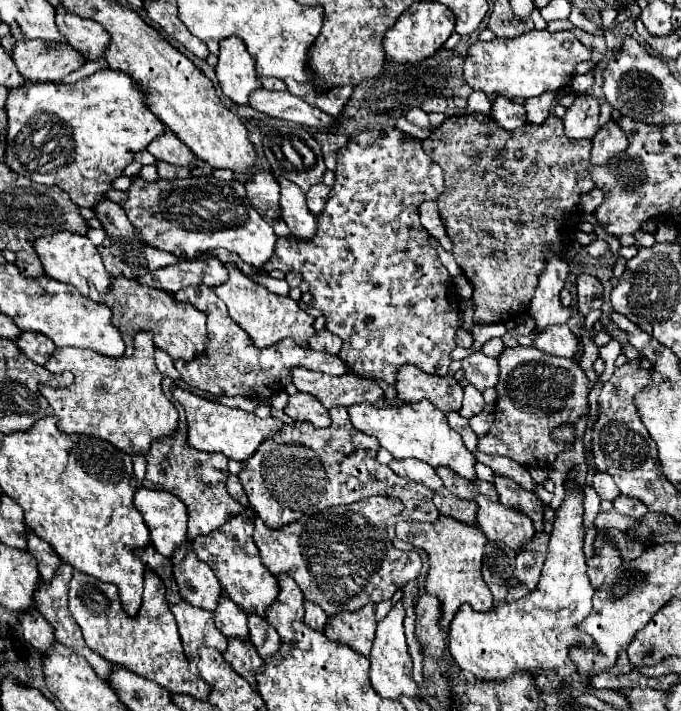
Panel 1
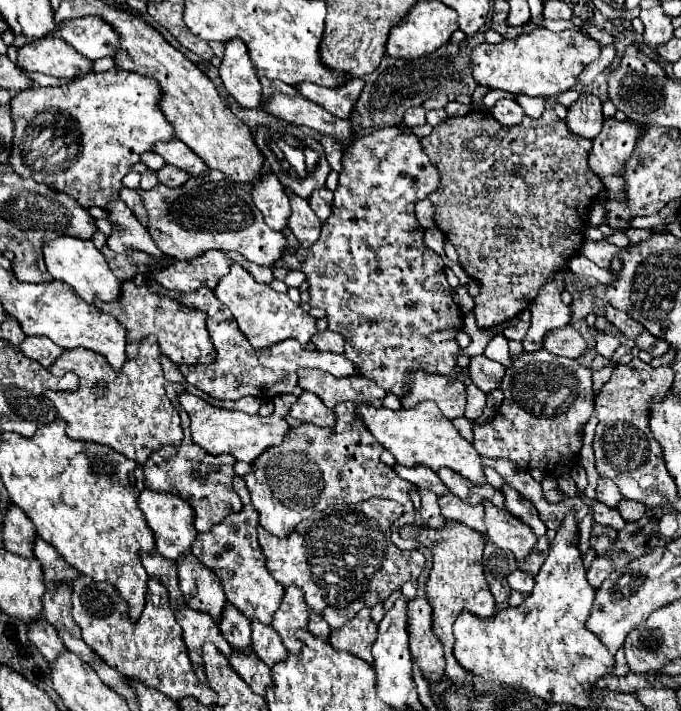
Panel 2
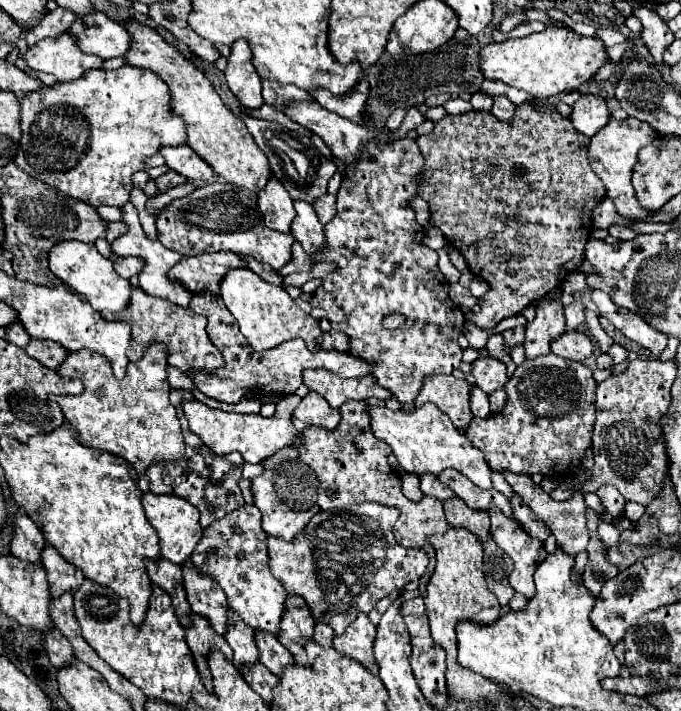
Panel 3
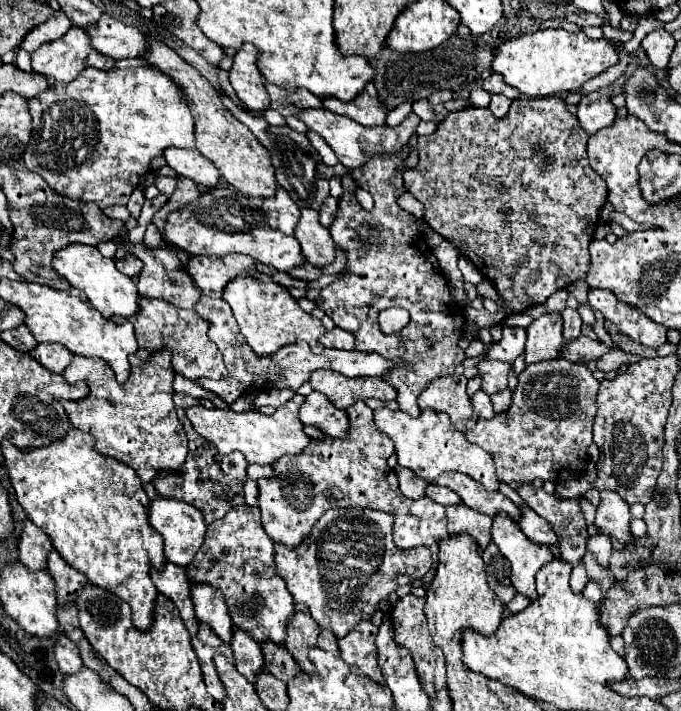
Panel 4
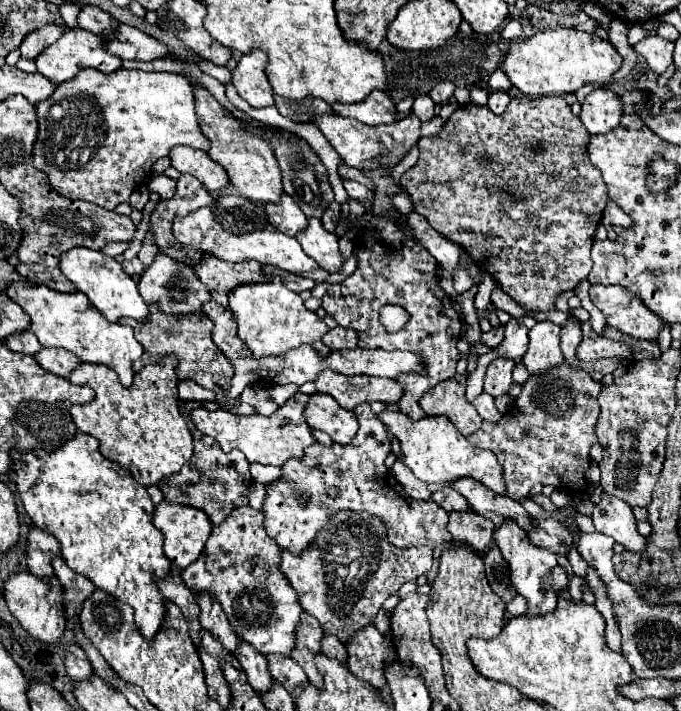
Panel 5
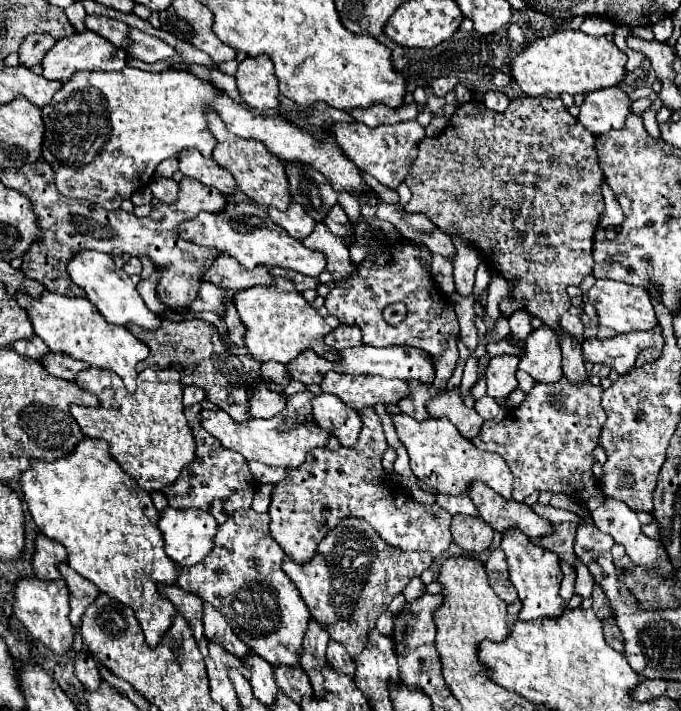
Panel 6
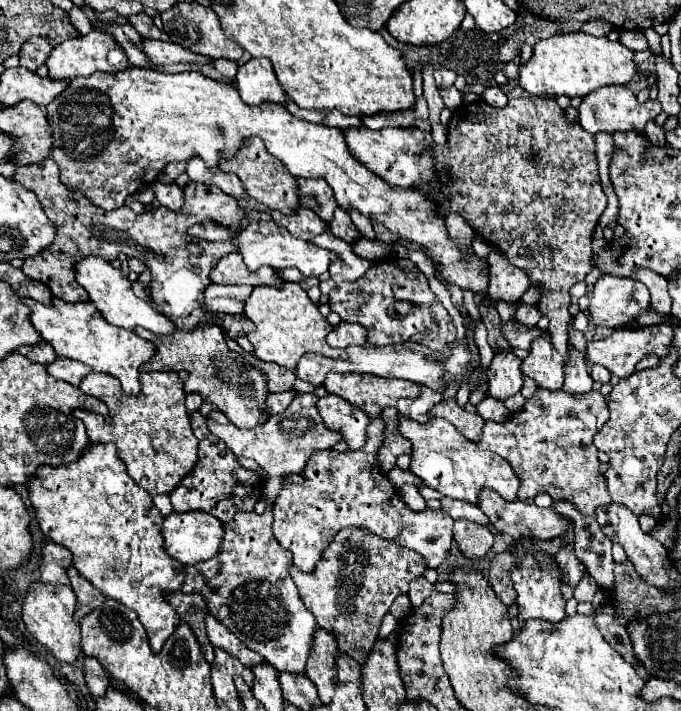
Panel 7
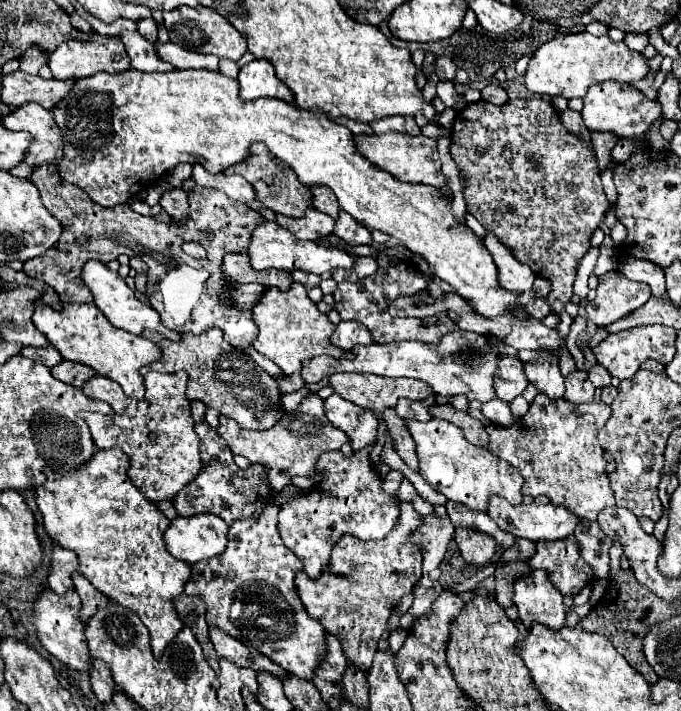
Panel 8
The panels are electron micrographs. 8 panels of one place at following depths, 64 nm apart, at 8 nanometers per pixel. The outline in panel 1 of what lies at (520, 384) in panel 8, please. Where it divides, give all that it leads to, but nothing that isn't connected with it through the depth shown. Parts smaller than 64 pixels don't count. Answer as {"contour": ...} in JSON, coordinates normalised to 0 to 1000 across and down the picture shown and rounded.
{"contour":[[[696,495],[681,504],[681,532],[699,543],[702,549],[725,546],[731,540],[731,509],[725,504],[711,501],[708,495]]]}

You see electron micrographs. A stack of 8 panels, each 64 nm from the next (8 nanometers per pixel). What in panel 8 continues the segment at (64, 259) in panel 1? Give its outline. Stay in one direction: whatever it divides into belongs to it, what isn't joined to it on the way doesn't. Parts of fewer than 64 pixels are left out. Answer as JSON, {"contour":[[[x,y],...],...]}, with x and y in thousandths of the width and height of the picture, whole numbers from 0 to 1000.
{"contour":[[[144,366],[126,368],[126,374],[120,377],[120,394],[123,394],[126,402],[135,408],[135,414],[138,414],[138,428],[153,439],[153,444],[156,444],[170,461],[185,464],[185,467],[194,467],[194,470],[209,470],[211,464],[229,464],[229,467],[235,467],[241,475],[261,481],[264,470],[256,467],[256,464],[244,464],[241,456],[235,453],[232,439],[229,439],[220,428],[206,425],[206,422],[200,419],[197,408],[191,408],[188,399],[185,399],[170,383],[159,380],[150,368],[144,368]]]}

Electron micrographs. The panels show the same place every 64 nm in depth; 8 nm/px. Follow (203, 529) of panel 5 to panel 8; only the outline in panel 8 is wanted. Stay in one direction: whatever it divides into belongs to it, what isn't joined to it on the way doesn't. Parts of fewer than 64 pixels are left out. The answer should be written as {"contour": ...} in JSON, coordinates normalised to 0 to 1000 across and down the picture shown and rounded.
{"contour":[[[291,723],[282,729],[261,726],[244,745],[241,759],[256,785],[288,793],[291,788],[314,785],[332,774],[335,740],[314,723]]]}

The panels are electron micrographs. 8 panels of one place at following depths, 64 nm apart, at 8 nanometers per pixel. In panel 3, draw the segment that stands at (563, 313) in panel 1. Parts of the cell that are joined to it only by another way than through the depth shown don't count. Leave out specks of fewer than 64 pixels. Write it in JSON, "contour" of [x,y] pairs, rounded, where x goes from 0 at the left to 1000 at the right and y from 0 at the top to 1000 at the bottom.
{"contour":[[[808,411],[790,425],[787,447],[772,459],[772,478],[769,478],[772,504],[790,504],[790,501],[808,498],[808,481],[814,481],[819,473],[831,467],[828,430],[825,425],[808,422],[811,414],[814,411]]]}

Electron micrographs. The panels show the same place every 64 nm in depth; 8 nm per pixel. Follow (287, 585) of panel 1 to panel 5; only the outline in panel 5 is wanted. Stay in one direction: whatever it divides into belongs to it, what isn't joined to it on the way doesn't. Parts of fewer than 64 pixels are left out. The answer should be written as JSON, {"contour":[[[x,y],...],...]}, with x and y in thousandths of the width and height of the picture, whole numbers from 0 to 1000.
{"contour":[[[446,861],[443,875],[435,886],[435,911],[429,917],[429,925],[446,940],[452,956],[467,968],[473,968],[473,951],[461,934],[461,925],[470,920],[473,897],[476,897],[476,886],[470,883],[467,872]]]}

